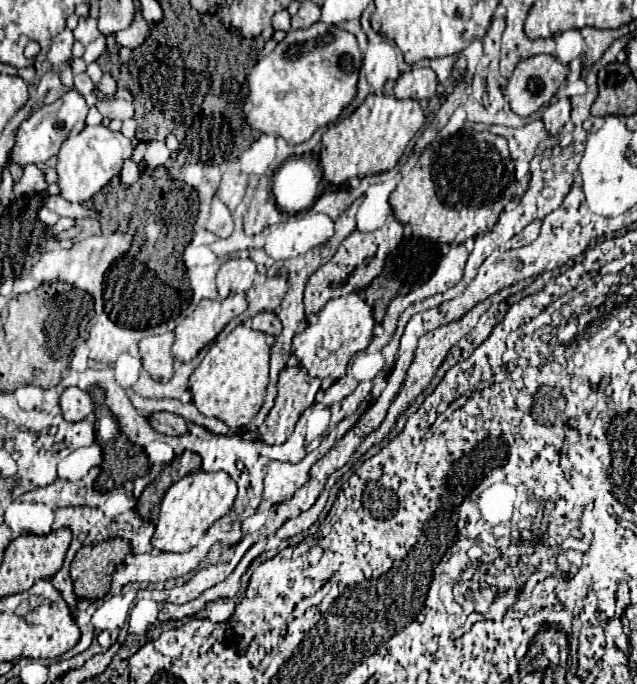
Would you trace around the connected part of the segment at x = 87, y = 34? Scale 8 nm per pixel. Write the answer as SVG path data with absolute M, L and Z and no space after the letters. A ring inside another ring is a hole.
M80 16L80 22L78 22L76 30L74 30L74 38L76 38L78 42L82 42L84 46L88 46L88 44L90 44L92 40L96 40L100 34L102 34L102 32L98 30L94 18L82 18L82 16Z

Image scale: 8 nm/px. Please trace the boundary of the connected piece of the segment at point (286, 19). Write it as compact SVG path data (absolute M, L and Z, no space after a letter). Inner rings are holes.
M280 10L272 16L272 26L274 30L284 30L284 32L290 32L290 14L286 10Z

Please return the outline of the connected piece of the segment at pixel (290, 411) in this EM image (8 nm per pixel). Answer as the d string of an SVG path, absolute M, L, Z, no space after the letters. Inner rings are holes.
M298 362L294 366L286 366L282 372L280 372L280 380L278 380L278 396L276 396L276 402L270 410L270 414L266 416L264 424L258 428L258 434L260 434L260 440L266 442L266 444L282 444L286 442L292 433L294 432L294 426L298 422L298 418L302 416L302 412L314 404L314 398L316 398L316 392L320 390L320 378L310 378L306 368L300 366Z

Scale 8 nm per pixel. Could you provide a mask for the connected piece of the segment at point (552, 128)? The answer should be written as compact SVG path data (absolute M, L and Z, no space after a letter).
M558 98L554 100L542 114L542 120L544 120L544 126L548 130L550 136L556 136L562 126L570 120L570 100L568 98Z

